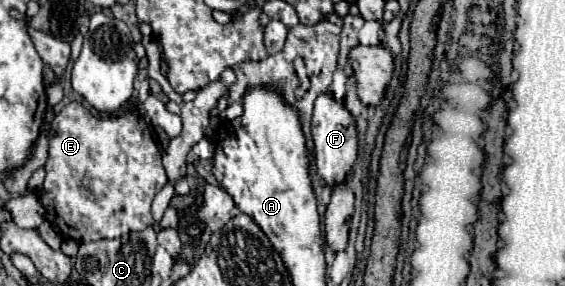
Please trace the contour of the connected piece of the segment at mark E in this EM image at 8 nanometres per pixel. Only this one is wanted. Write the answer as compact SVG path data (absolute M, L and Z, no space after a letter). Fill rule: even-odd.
M78 101L68 103L52 121L50 149L46 161L46 179L38 191L40 203L46 209L46 219L68 239L78 243L90 243L98 239L113 239L134 231L144 231L154 225L150 205L154 195L166 185L166 171L162 167L162 153L152 139L152 129L142 115L128 109L108 115L92 113ZM92 179L100 179L108 185L104 197L94 197L88 189Z

